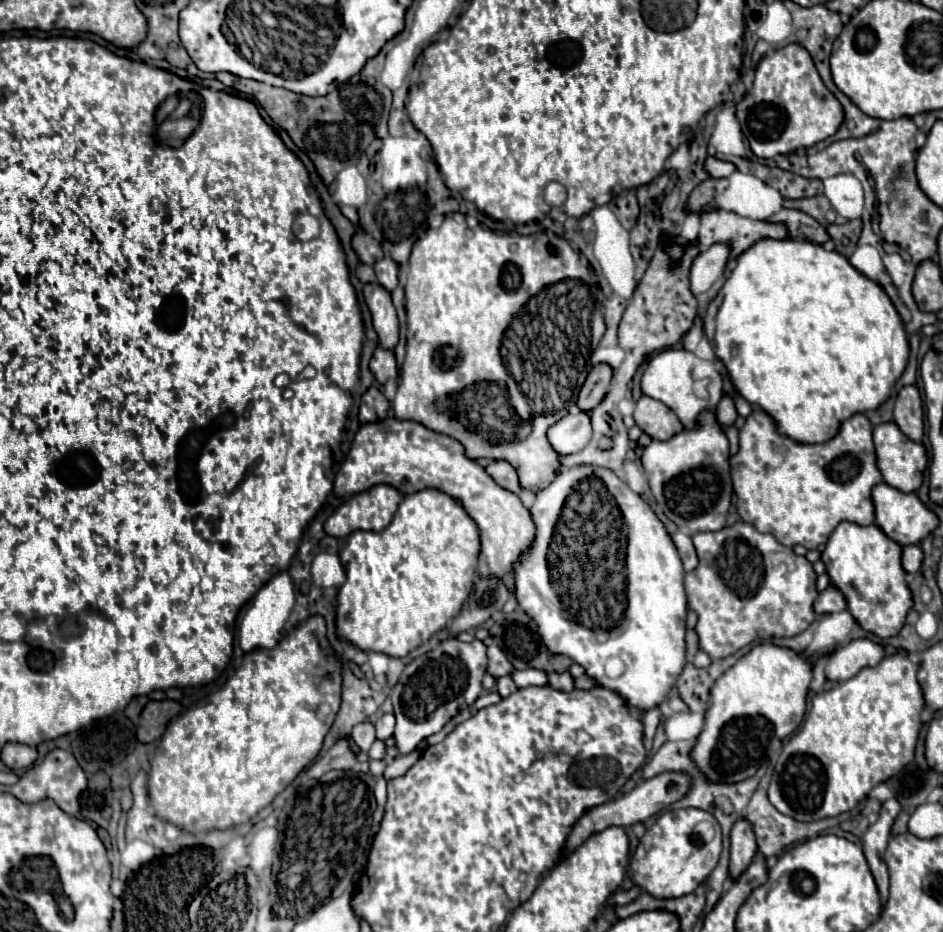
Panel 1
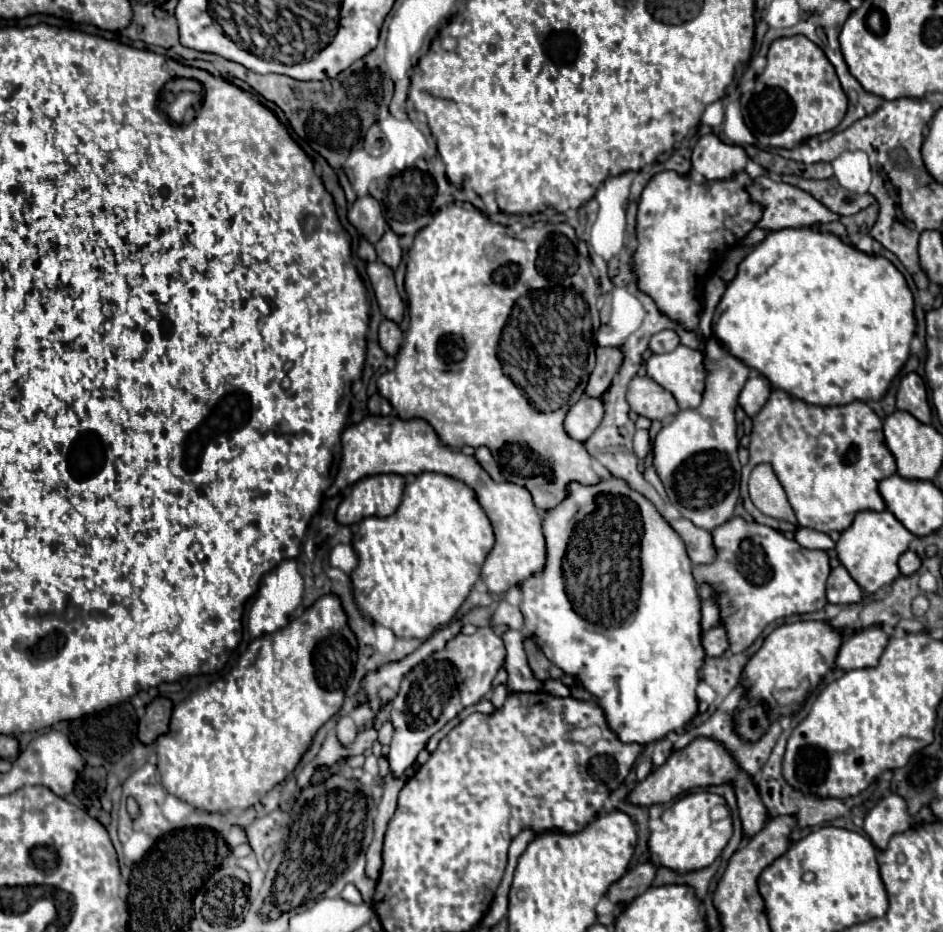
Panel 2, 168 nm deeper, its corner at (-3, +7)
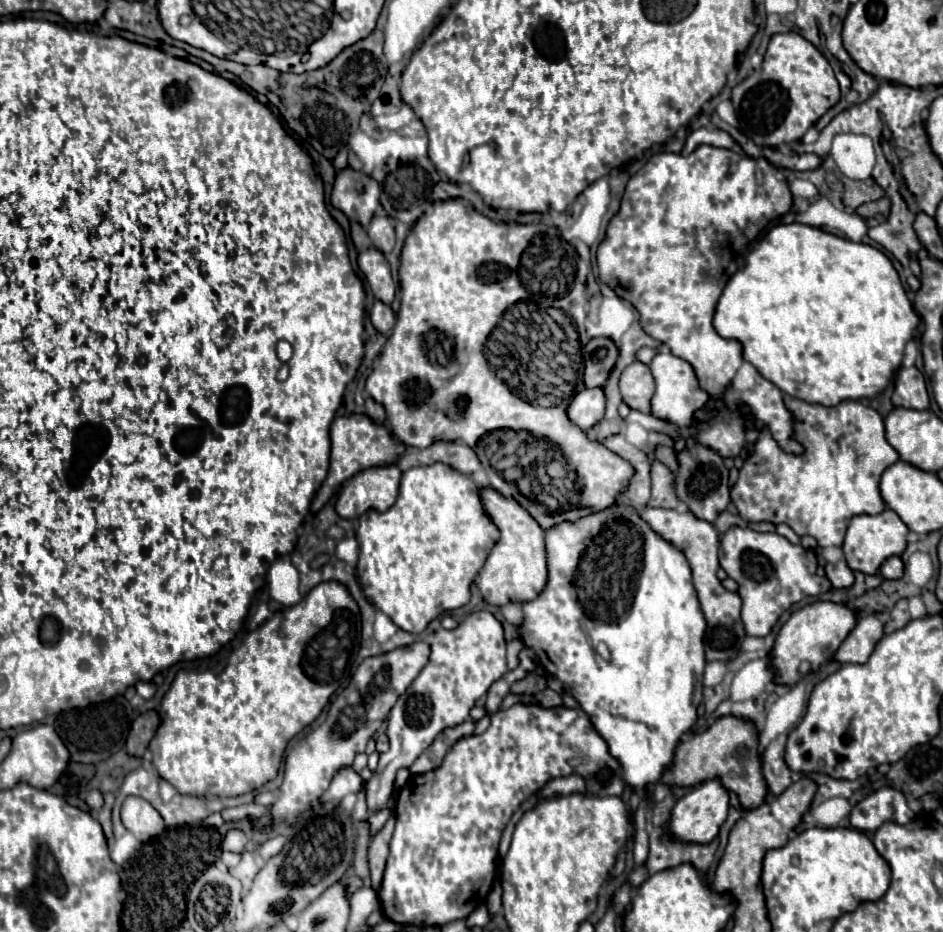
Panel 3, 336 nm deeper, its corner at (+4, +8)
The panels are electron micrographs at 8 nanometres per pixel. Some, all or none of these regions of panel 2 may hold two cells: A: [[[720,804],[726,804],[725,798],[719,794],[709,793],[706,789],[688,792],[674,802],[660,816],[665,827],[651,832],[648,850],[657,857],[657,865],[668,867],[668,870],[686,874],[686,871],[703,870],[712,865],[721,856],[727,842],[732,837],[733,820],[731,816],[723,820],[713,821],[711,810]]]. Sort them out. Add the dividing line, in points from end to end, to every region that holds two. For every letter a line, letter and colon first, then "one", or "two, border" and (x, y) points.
A: one

